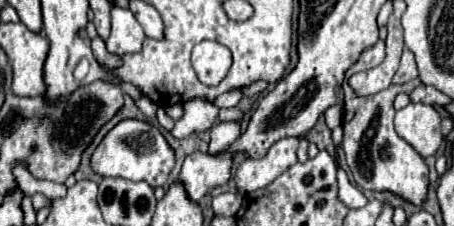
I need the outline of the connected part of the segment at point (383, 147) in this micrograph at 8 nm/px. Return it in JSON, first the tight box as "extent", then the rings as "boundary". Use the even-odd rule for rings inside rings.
{"extent":[342,78,428,206],"boundary":[[[416,78],[406,84],[392,84],[390,88],[372,94],[372,96],[358,96],[354,88],[346,82],[344,88],[344,142],[342,150],[346,154],[346,164],[352,170],[356,184],[364,190],[380,190],[392,192],[414,206],[422,206],[428,200],[428,166],[424,158],[394,130],[394,98],[400,92],[412,92],[422,82]]]}

